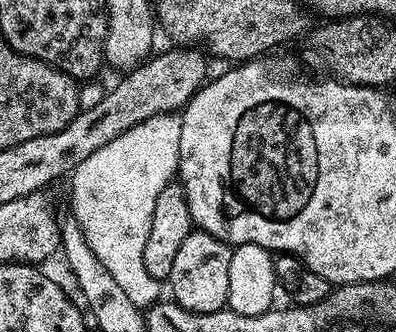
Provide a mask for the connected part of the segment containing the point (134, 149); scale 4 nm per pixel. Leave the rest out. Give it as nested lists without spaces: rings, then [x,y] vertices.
[[[160,114],[151,116],[135,128],[127,128],[109,144],[103,144],[99,152],[91,152],[83,164],[79,164],[71,175],[73,181],[74,217],[85,233],[89,246],[99,256],[99,260],[111,276],[115,276],[115,284],[127,292],[127,296],[136,306],[148,308],[162,297],[162,279],[156,278],[147,268],[144,252],[147,238],[151,232],[151,216],[155,212],[155,200],[159,200],[159,192],[174,181],[181,161],[179,160],[179,136],[181,135],[181,114]]]

